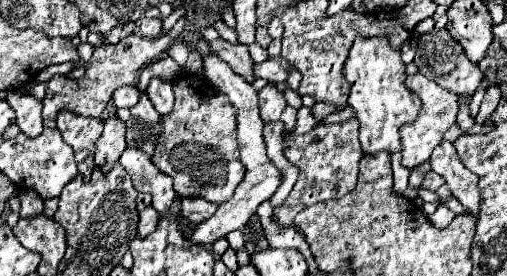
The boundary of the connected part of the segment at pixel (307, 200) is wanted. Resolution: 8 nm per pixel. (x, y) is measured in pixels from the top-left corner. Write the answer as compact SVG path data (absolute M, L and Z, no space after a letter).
M356 119L338 123L338 125L320 123L304 135L286 137L286 141L290 143L290 147L284 149L284 155L292 165L298 167L300 175L298 175L298 181L296 181L290 197L286 199L286 205L274 209L274 219L280 225L290 225L294 215L298 215L302 209L306 209L318 201L338 199L338 197L344 197L346 193L350 193L356 187L358 163L362 159Z

